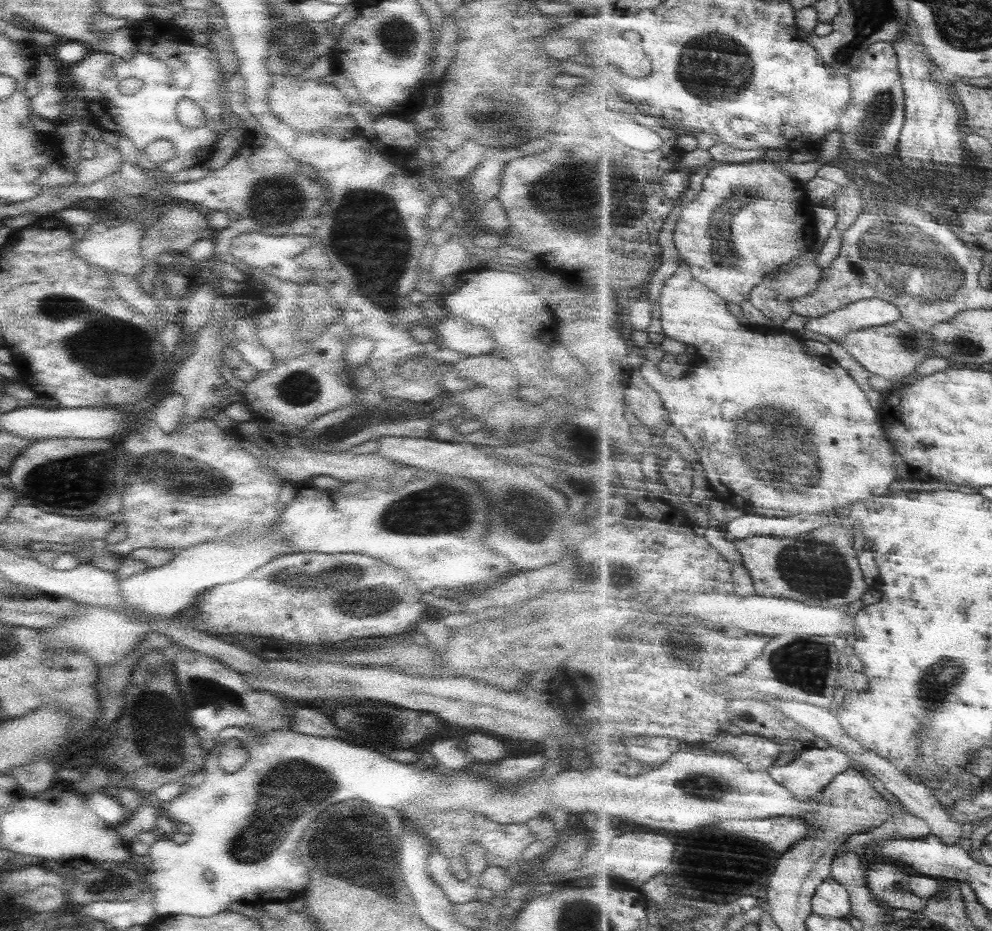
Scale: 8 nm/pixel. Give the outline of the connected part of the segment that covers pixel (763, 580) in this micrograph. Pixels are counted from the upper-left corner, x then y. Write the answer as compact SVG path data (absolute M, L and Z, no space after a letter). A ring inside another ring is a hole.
M826 527L814 534L792 539L750 536L734 540L743 554L757 594L794 599L824 608L848 606L860 600L871 588L854 548L854 533L846 527Z

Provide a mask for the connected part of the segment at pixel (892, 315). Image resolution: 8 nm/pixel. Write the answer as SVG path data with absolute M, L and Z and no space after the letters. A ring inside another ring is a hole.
M874 297L859 300L829 315L809 319L806 328L840 342L849 332L886 326L902 319L897 304Z

